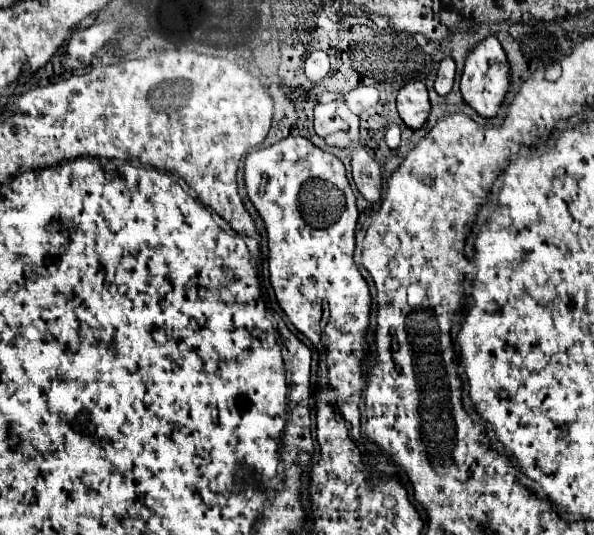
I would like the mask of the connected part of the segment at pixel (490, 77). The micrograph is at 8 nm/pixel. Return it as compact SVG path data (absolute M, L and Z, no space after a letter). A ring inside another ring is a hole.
M486 37L478 47L472 49L472 53L466 59L466 67L462 73L462 81L460 81L460 91L464 101L480 115L486 119L496 117L508 87L510 87L510 65L508 65L508 57L500 45L500 41L496 37Z

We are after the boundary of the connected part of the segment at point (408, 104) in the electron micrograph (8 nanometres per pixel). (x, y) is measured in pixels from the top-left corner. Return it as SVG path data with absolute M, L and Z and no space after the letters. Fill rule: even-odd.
M412 81L398 93L398 113L400 119L410 129L420 129L430 113L430 101L426 85L420 81Z

